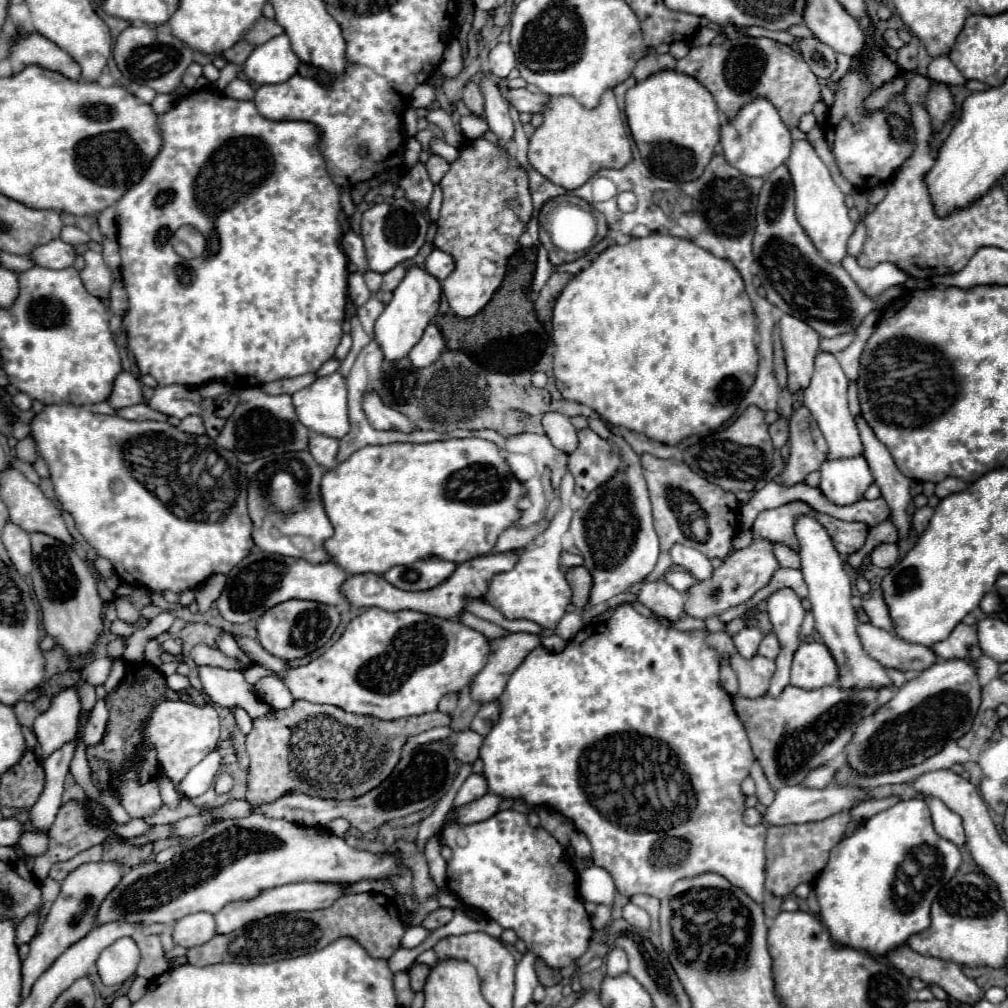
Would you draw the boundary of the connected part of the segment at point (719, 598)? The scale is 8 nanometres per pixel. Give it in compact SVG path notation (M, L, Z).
M753 541L749 547L733 551L727 555L723 565L715 569L715 575L705 581L697 581L685 591L685 611L689 617L695 619L709 619L709 617L719 617L725 613L729 607L735 607L749 597L753 597L761 587L765 587L779 567L775 555L773 555L773 543L771 541Z

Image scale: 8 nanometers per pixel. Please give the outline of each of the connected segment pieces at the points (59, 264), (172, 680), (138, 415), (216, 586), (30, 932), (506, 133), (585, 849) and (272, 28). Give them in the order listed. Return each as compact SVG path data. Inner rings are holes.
M53 239L51 243L33 247L29 259L35 265L45 267L45 269L65 269L65 267L73 265L75 249L69 243L61 241L61 239Z
M179 673L169 675L169 677L167 677L167 685L169 685L169 689L173 689L173 691L183 691L183 689L191 687L191 685L189 685L189 679L187 679L185 675L179 675Z
M139 403L133 407L125 407L121 411L117 411L117 415L121 415L123 419L137 419L137 421L145 421L145 419L153 419L153 421L167 421L169 415L163 415L161 411L151 409L147 403Z
M213 575L211 579L207 579L207 583L195 589L195 597L201 613L205 613L213 605L213 601L221 595L223 587L225 587L225 575Z
M35 913L27 915L27 917L23 919L23 923L19 923L19 927L17 927L17 931L15 931L15 945L17 945L17 947L21 947L23 943L29 943L29 941L35 937L35 933L37 933L37 923L39 923L39 915L35 915Z
M489 77L481 79L481 91L485 97L485 117L489 121L491 131L503 143L509 143L513 139L513 123L509 117L509 103L501 95L499 85L489 81Z
M575 831L575 833L571 835L571 847L573 847L573 851L575 851L577 857L581 857L581 859L591 859L591 843L589 843L589 839L587 839L583 833Z
M261 17L243 39L249 41L249 43L253 43L253 45L263 45L267 39L273 39L273 37L277 37L281 33L283 33L283 27L277 21Z

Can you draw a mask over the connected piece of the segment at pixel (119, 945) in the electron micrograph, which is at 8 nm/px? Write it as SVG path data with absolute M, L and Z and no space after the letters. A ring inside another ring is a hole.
M131 937L117 939L113 945L103 949L97 959L97 971L103 985L125 983L139 965L139 949Z

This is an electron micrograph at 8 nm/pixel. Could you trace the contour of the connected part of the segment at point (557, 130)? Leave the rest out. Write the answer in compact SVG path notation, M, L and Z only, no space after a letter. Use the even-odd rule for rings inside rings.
M605 91L595 109L585 109L573 97L551 97L545 121L529 139L529 163L555 185L571 191L585 185L601 169L623 169L631 159L631 139L621 121L613 91Z

